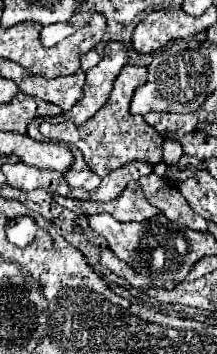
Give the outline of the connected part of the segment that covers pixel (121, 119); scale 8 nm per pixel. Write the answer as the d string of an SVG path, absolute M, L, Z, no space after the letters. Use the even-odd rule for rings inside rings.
M127 64L121 68L119 76L115 78L107 104L103 108L99 108L89 120L85 120L83 124L75 124L69 120L61 122L61 124L41 122L41 134L55 142L77 146L83 152L85 162L91 166L91 170L97 176L105 176L111 170L115 170L131 160L143 160L143 162L149 160L153 164L159 164L161 162L161 146L163 146L161 134L157 134L157 130L147 126L147 122L141 116L129 114L131 96L145 82L147 82L147 68Z

